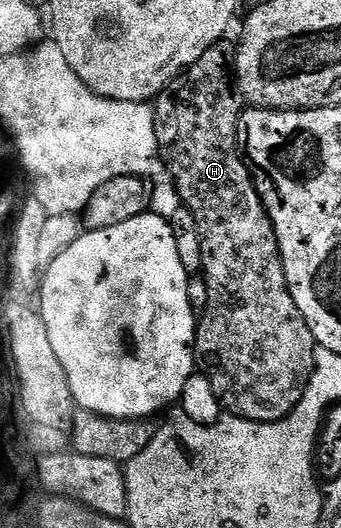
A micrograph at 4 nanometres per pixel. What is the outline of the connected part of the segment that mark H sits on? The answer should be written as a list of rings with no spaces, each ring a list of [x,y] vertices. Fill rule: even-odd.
[[[229,40],[219,41],[211,48],[207,48],[207,52],[203,52],[203,56],[199,56],[199,60],[194,66],[189,67],[164,92],[157,95],[153,119],[155,120],[159,157],[164,162],[165,169],[179,192],[184,209],[193,213],[193,218],[197,221],[197,230],[201,233],[201,270],[205,273],[202,275],[207,284],[207,300],[203,303],[202,310],[205,311],[202,314],[200,311],[199,321],[195,326],[196,369],[209,379],[215,396],[232,417],[245,418],[248,422],[278,422],[286,418],[287,415],[292,414],[293,409],[303,400],[305,390],[309,386],[309,380],[313,377],[315,343],[311,328],[307,328],[307,320],[303,320],[299,308],[295,308],[295,300],[291,300],[291,292],[287,288],[287,280],[283,272],[275,228],[272,220],[269,219],[268,212],[265,210],[263,200],[259,196],[257,186],[253,183],[253,175],[249,173],[249,167],[246,159],[243,157],[242,143],[237,137],[239,124],[241,123],[243,102],[237,91],[236,64],[237,46],[234,43],[229,43]]]

